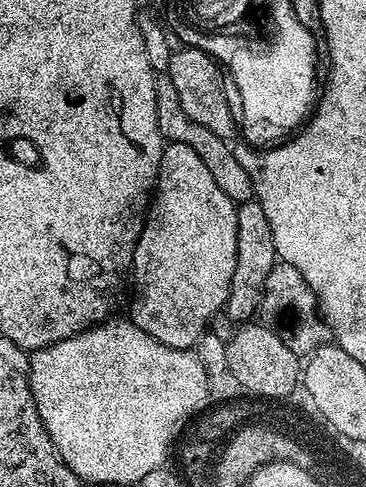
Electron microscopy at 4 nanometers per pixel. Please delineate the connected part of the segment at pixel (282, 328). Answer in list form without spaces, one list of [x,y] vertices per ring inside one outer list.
[[[277,262],[273,270],[269,270],[269,278],[265,278],[261,320],[275,331],[277,338],[281,338],[281,342],[285,342],[289,350],[293,350],[295,356],[300,358],[310,356],[333,340],[331,328],[319,311],[319,301],[315,298],[315,292],[305,282],[305,278],[301,278],[297,266]]]

